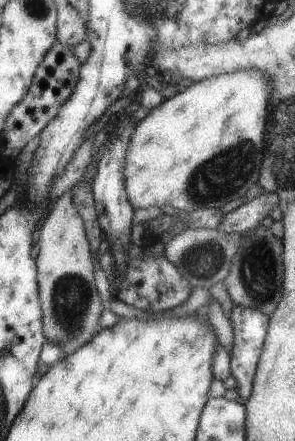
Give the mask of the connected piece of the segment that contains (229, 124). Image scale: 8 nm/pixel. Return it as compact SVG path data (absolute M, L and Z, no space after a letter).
M246 69L236 71L235 73L223 74L217 77L208 77L190 85L187 89L182 89L174 97L168 98L161 105L154 107L150 112L137 124L133 135L131 136L131 144L127 148L127 164L123 166L127 184L127 193L134 208L148 208L148 206L172 206L180 212L187 213L197 211L198 209L224 208L225 202L238 200L242 196L252 195L259 186L261 170L266 157L266 134L267 134L267 118L270 116L271 96L275 89L275 80L271 75L266 75L261 70Z

